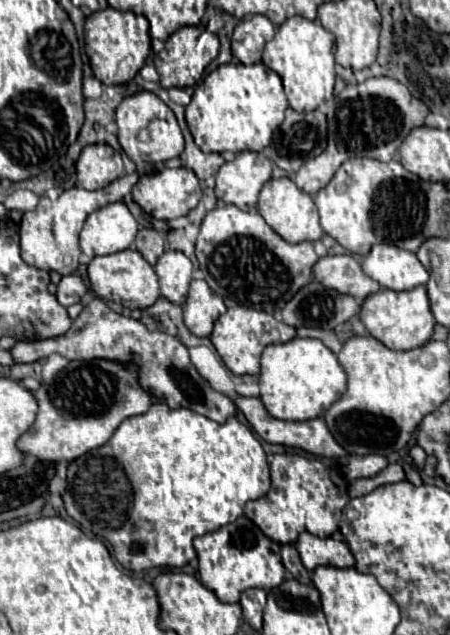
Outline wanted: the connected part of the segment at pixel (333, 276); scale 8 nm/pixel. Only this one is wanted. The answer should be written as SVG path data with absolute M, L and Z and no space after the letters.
M325 256L315 262L313 280L319 280L325 288L335 288L337 292L367 298L369 294L379 290L379 284L363 274L357 258L345 256Z

